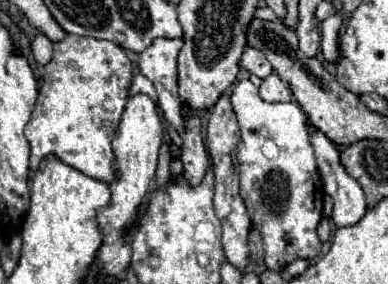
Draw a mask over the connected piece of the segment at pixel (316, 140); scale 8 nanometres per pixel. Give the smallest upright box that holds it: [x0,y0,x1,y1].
[311,128,367,228]

